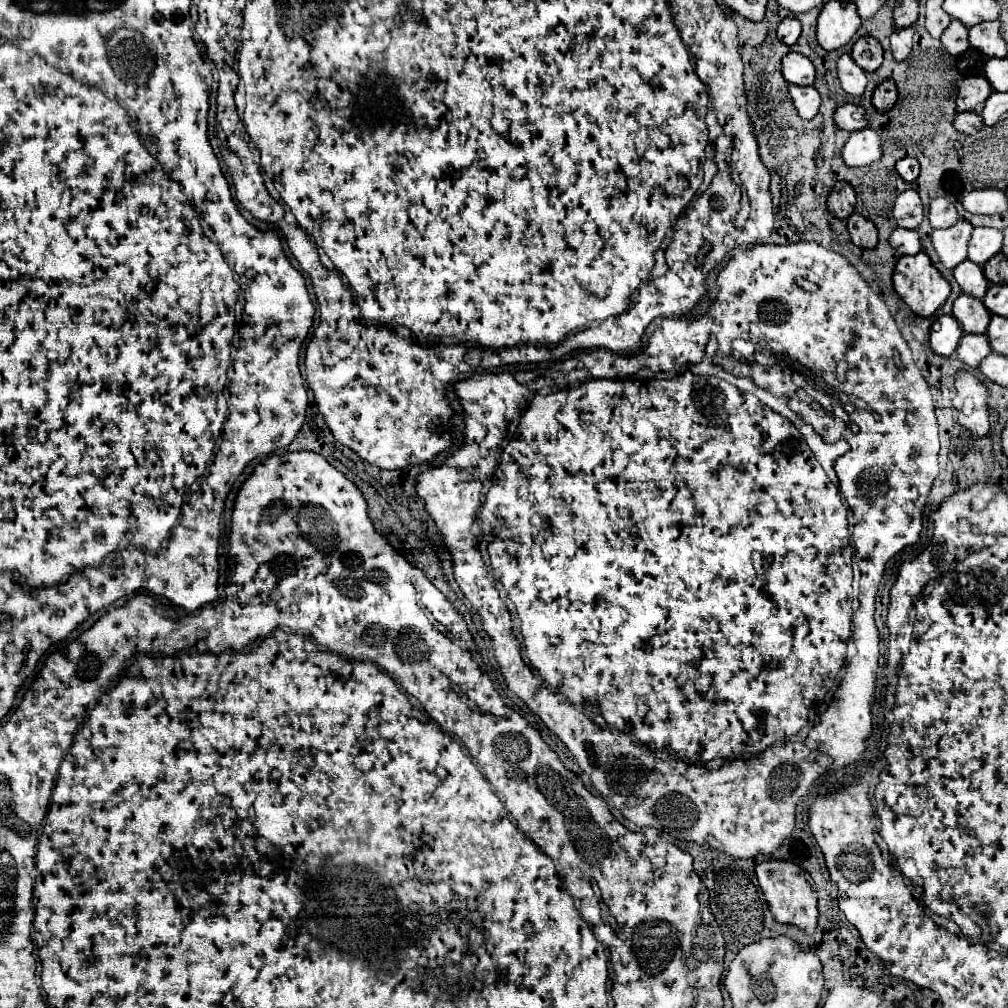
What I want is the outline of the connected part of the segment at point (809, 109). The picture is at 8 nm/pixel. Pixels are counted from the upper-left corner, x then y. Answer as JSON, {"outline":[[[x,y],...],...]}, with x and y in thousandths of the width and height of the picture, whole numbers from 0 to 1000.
{"outline":[[[784,84],[782,86],[784,98],[794,114],[794,118],[802,120],[812,112],[813,106],[813,94],[812,90],[808,90],[808,86],[794,86],[794,84]]]}

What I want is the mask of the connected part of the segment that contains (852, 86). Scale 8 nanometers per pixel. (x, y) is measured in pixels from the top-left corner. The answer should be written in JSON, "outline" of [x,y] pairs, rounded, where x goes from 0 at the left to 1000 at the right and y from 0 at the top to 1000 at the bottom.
{"outline":[[[835,55],[829,63],[829,76],[833,80],[833,86],[845,94],[845,96],[853,96],[859,88],[859,70],[855,70],[847,59],[843,55]]]}

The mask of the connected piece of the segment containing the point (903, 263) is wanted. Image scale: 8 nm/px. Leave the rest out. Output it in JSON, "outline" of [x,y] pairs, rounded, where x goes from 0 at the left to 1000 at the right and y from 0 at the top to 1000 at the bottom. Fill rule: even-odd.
{"outline":[[[919,251],[897,253],[891,257],[885,273],[887,289],[911,313],[923,314],[942,293],[940,279],[923,261]]]}

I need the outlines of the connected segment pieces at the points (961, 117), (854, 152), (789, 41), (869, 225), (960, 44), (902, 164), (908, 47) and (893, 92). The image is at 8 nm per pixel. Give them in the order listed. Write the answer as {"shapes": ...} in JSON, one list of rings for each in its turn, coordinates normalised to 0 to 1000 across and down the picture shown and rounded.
{"shapes":[[[[966,110],[950,112],[946,116],[946,126],[948,126],[948,130],[952,130],[956,134],[966,134],[974,128],[974,118],[970,118],[970,112],[966,112]]],[[[853,128],[843,132],[843,138],[837,142],[835,148],[835,160],[839,166],[859,166],[871,160],[871,156],[875,156],[875,140],[869,130]]],[[[780,17],[780,19],[776,19],[776,23],[772,25],[770,35],[772,35],[772,39],[774,39],[778,45],[788,45],[790,39],[792,39],[792,35],[794,35],[794,29],[796,29],[796,25],[792,23],[792,19]]],[[[851,211],[841,215],[841,231],[843,231],[845,241],[849,245],[855,245],[855,247],[865,247],[871,239],[871,229],[869,229],[867,221],[857,217]]],[[[944,21],[938,31],[935,33],[933,41],[937,45],[937,49],[942,53],[942,55],[954,55],[962,45],[958,43],[958,27],[954,27],[954,23],[950,21]]],[[[903,156],[893,158],[893,160],[887,164],[887,168],[891,170],[891,174],[893,174],[899,182],[907,182],[907,178],[909,178],[911,172],[913,172],[911,160],[909,160],[909,158],[903,158]]],[[[905,27],[885,33],[883,49],[885,49],[885,57],[889,61],[899,61],[901,55],[905,53],[905,37],[907,37],[907,29]]],[[[883,78],[877,80],[875,84],[871,84],[869,90],[865,92],[865,104],[867,104],[867,108],[869,108],[871,112],[873,112],[873,110],[875,110],[875,112],[883,110],[883,108],[887,106],[889,98],[891,98],[891,88],[887,86],[887,82],[883,82]]]]}

